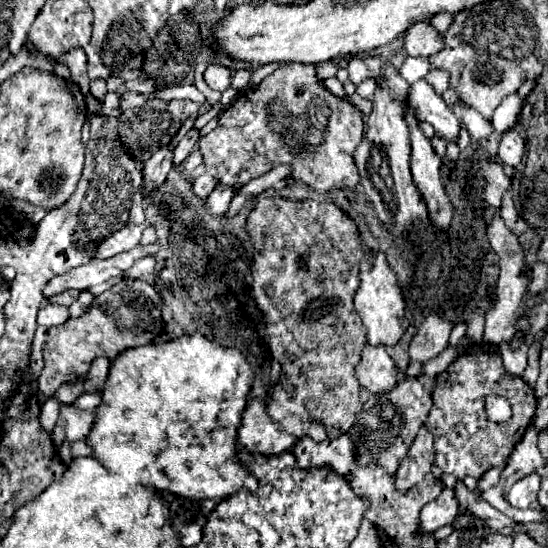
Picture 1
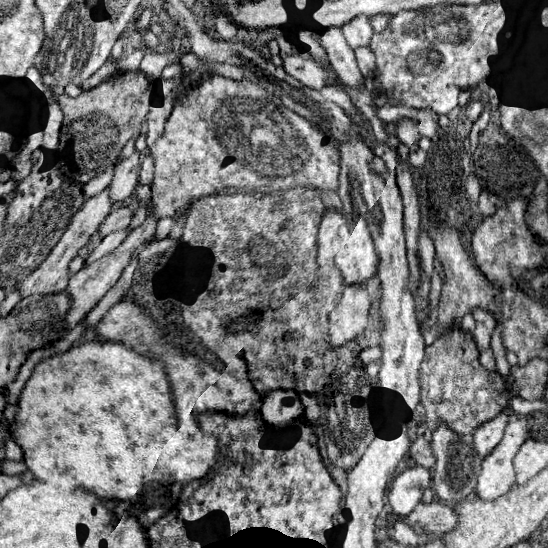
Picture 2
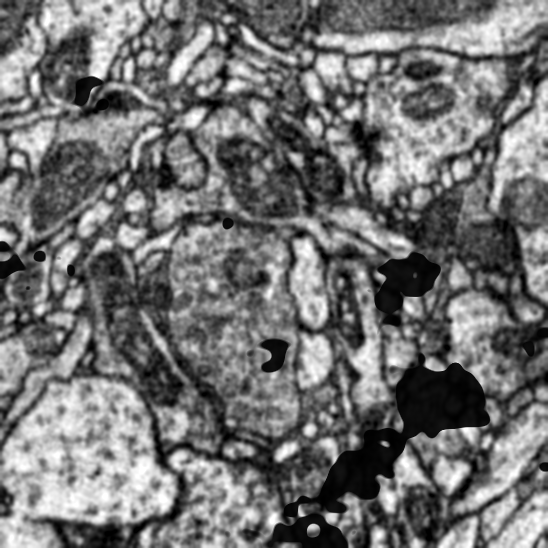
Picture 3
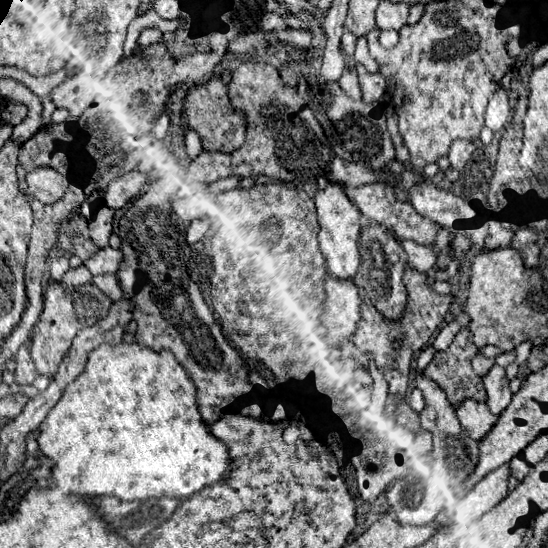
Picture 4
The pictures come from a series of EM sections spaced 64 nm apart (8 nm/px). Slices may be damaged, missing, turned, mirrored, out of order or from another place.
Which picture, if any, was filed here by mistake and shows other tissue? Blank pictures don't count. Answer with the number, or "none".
none

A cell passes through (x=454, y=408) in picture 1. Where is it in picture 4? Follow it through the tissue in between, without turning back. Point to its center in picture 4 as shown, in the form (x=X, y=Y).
(x=452, y=371)

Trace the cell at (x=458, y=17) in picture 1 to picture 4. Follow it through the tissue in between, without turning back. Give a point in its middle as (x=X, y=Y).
(x=440, y=73)

